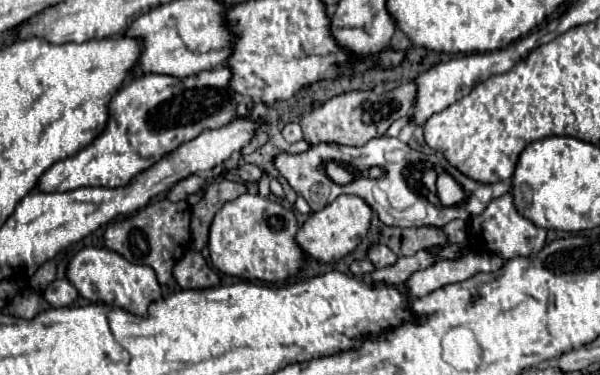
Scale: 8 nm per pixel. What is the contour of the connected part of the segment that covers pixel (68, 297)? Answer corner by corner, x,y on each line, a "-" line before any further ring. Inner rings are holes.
55,279
45,289
43,297
45,297
45,301
51,307
67,307
67,305
71,305
79,297
79,293
67,279

